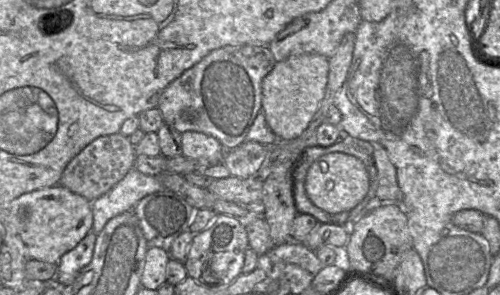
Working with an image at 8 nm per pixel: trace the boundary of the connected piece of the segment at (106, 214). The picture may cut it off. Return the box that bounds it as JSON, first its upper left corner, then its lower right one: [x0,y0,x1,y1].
[91,168,163,235]

